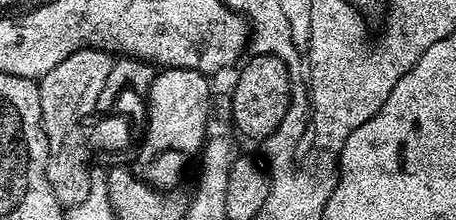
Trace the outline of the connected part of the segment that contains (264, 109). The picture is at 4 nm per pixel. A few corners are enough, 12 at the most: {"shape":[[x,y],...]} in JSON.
{"shape":[[252,55],[231,92],[230,123],[263,142],[289,110],[291,75]]}

